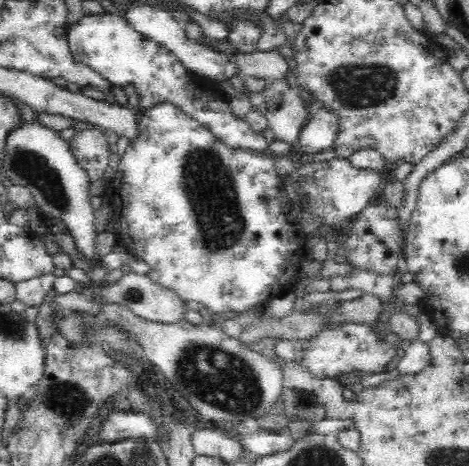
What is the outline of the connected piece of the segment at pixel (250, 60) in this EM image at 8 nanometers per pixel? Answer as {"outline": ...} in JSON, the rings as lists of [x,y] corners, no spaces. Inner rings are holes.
{"outline":[[[274,49],[271,52],[258,51],[253,53],[233,53],[239,59],[241,72],[257,78],[283,79],[292,75],[286,59]]]}

